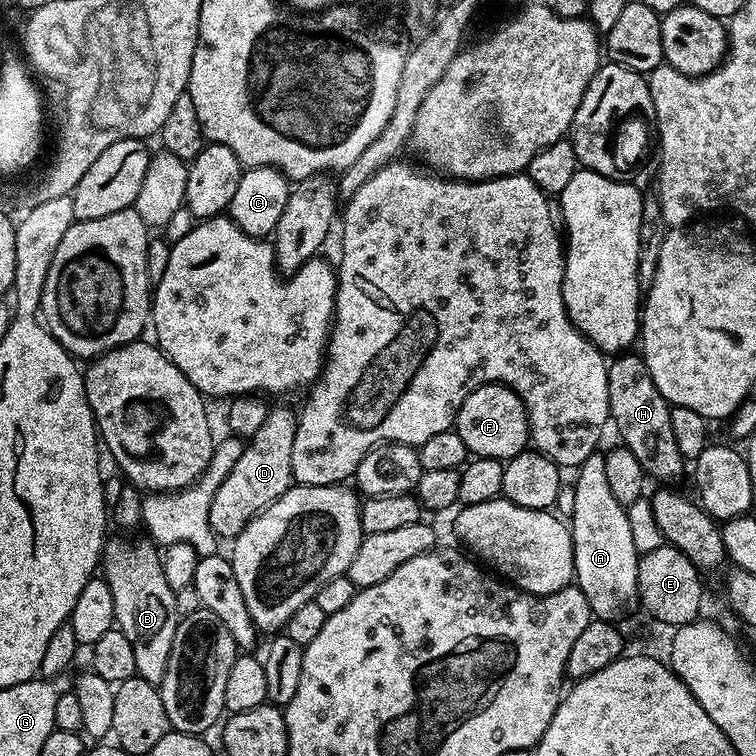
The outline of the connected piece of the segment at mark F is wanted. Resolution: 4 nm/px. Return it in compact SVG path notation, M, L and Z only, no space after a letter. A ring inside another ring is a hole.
M482 384L474 389L456 412L454 430L473 457L488 456L501 462L507 462L525 451L530 440L528 412L524 403L517 392L502 384Z

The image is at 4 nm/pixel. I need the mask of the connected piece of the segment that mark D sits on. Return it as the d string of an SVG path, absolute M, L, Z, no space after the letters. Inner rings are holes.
M272 408L266 422L251 437L244 453L225 481L218 486L210 506L209 522L217 537L235 538L248 521L258 512L263 512L292 487L292 447L296 442L297 413L288 408Z

